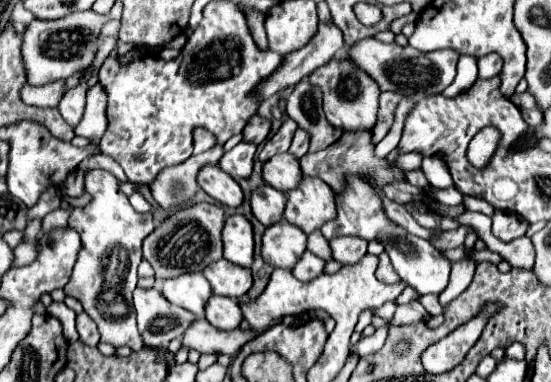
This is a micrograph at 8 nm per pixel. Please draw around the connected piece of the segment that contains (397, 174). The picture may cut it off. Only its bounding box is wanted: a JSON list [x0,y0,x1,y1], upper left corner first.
[302,130,402,192]

